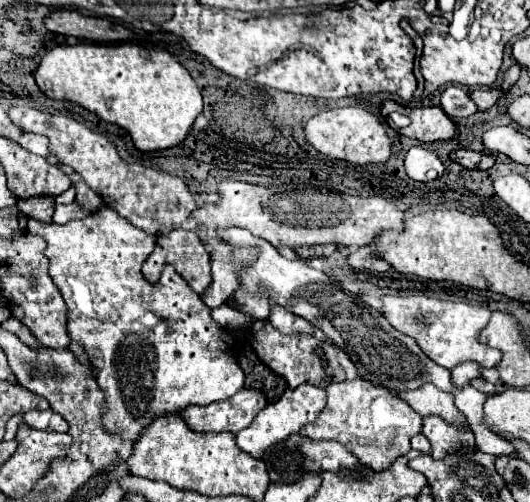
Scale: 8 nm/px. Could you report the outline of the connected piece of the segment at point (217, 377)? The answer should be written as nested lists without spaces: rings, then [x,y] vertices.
[[[103,207],[93,215],[75,219],[65,225],[43,223],[29,219],[27,233],[47,241],[49,275],[59,287],[67,309],[67,331],[71,339],[85,347],[91,365],[97,369],[97,385],[105,393],[103,427],[109,433],[119,433],[123,441],[139,441],[141,431],[157,417],[171,415],[187,405],[209,405],[233,397],[245,383],[243,369],[221,341],[221,327],[211,319],[209,307],[199,295],[179,277],[172,265],[167,265],[157,285],[151,285],[141,275],[141,265],[155,247],[155,237],[137,229],[129,219],[123,219],[113,209]]]

